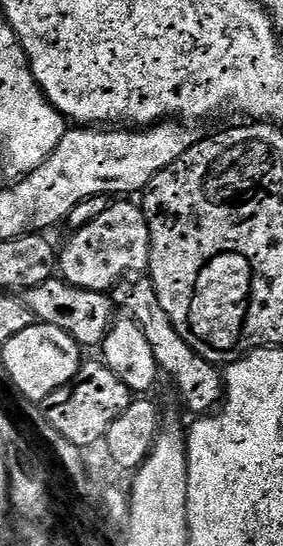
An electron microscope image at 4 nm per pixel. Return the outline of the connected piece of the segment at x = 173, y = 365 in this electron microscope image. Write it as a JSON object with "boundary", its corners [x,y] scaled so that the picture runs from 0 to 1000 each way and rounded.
{"boundary":[[[502,504],[484,511],[420,515],[396,531],[403,557],[495,592],[509,614],[523,614],[523,630],[537,636],[537,650],[551,650],[551,665],[576,685],[601,683],[608,696],[629,703],[643,718],[643,734],[686,760],[728,760],[774,747],[792,727],[792,683],[753,668],[739,652],[686,641],[661,619],[640,617],[608,599],[608,584],[594,584],[594,570],[565,562],[565,548],[551,544],[551,526],[527,505]]]}

